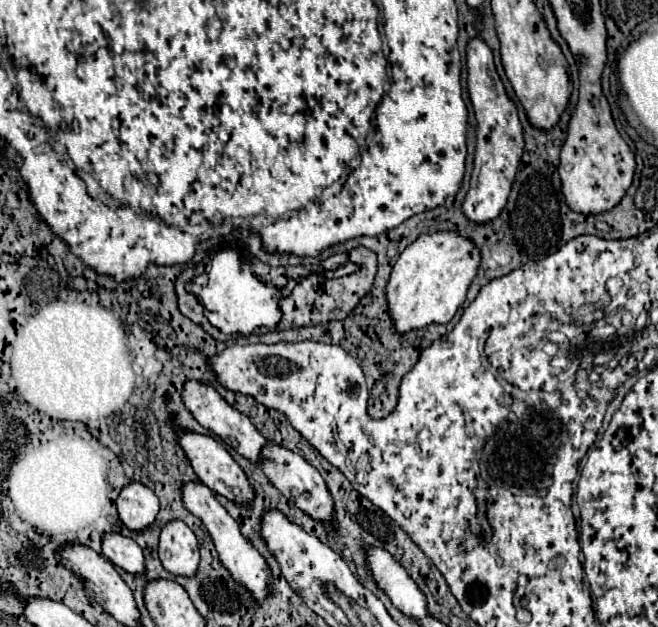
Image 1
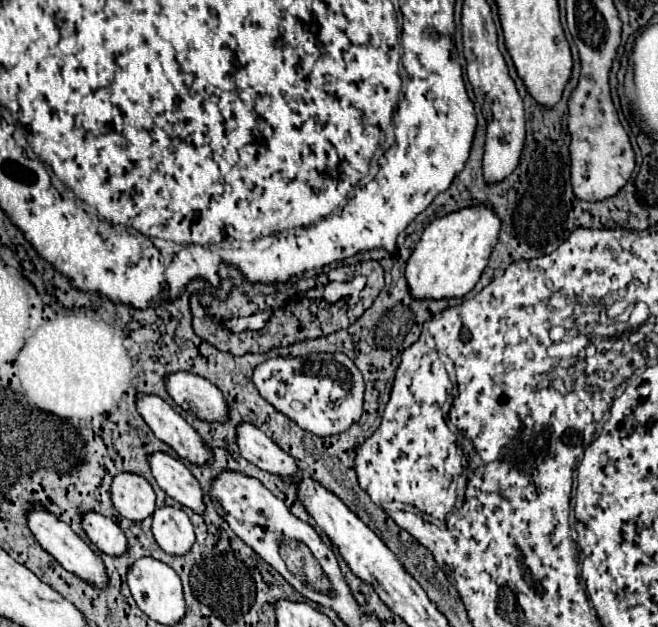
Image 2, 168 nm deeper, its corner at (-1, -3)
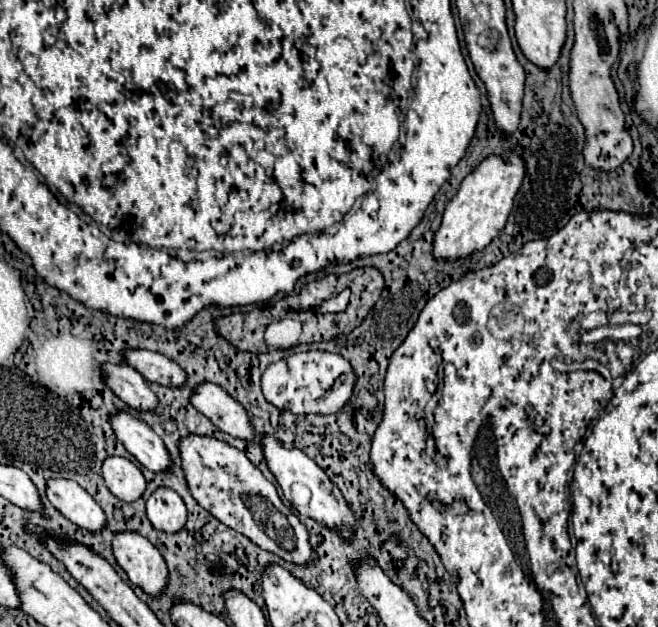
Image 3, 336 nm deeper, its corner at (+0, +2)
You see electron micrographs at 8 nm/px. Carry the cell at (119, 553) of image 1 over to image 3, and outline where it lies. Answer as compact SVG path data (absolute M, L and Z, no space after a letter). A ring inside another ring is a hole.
M64 478L48 480L46 498L62 516L66 516L70 522L74 522L90 532L98 532L106 526L104 510L74 480L64 480Z

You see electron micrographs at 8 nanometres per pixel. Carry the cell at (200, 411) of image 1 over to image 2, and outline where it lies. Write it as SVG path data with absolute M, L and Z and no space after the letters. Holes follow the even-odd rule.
M179 371L167 377L165 387L171 399L197 419L217 423L225 423L229 419L229 407L223 393L205 377Z

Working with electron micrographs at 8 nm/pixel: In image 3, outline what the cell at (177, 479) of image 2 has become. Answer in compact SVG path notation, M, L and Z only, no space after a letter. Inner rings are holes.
M114 412L108 416L108 420L116 438L142 466L152 472L162 472L170 466L168 450L146 422L134 418L128 412Z

